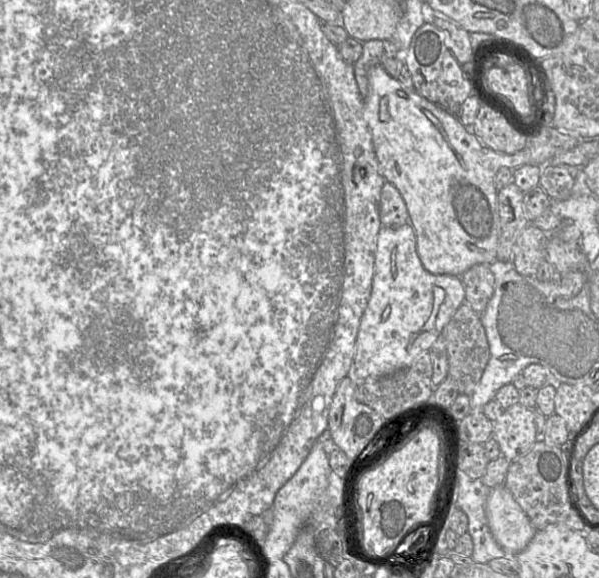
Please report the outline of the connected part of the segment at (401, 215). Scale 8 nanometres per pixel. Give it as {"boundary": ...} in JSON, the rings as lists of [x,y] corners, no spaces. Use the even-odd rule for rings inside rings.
{"boundary":[[[385,182],[381,191],[379,214],[383,227],[409,224],[406,204],[397,188],[389,182]]]}

